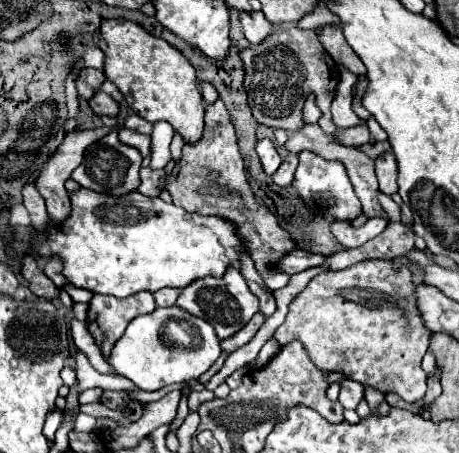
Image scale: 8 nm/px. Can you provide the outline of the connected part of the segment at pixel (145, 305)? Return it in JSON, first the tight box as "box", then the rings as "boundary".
{"box":[87,291,157,355],"boundary":[[[139,291],[123,299],[93,293],[89,301],[87,325],[95,341],[101,345],[103,355],[107,355],[107,351],[111,351],[115,341],[127,329],[127,323],[131,323],[131,319],[135,319],[141,313],[151,313],[155,309],[157,303],[151,291]]]}

